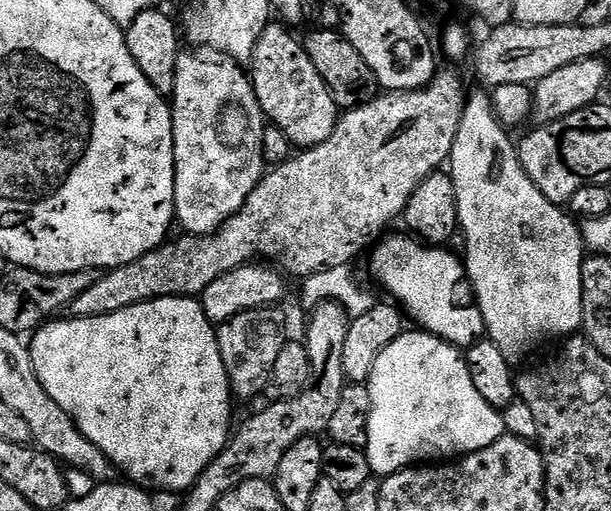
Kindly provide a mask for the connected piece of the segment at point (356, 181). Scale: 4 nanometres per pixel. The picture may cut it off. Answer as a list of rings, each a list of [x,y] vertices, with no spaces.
[[[444,71],[434,73],[432,81],[422,89],[406,93],[389,91],[381,96],[385,97],[377,97],[351,110],[346,117],[344,114],[323,143],[298,152],[298,157],[283,162],[278,169],[270,168],[247,196],[241,209],[213,233],[189,235],[184,238],[186,241],[177,241],[174,245],[166,243],[160,249],[152,249],[147,255],[98,276],[97,282],[73,301],[72,316],[105,319],[115,311],[154,301],[157,297],[197,297],[211,287],[215,279],[241,265],[260,261],[272,263],[290,278],[297,279],[313,276],[324,269],[353,265],[356,257],[374,244],[373,237],[380,238],[386,232],[384,229],[404,214],[415,187],[448,162],[467,100],[460,79]]]

